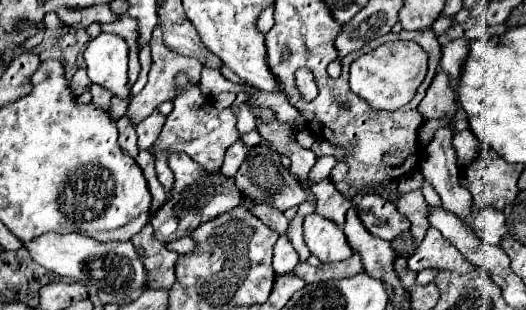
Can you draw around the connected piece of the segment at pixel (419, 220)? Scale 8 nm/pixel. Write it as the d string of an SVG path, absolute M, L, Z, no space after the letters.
M414 190L414 192L408 192L408 194L402 194L400 200L396 202L396 208L400 214L404 214L408 220L412 220L412 242L414 242L414 248L424 240L426 236L426 230L430 228L430 222L428 222L428 204L422 196L420 190Z

